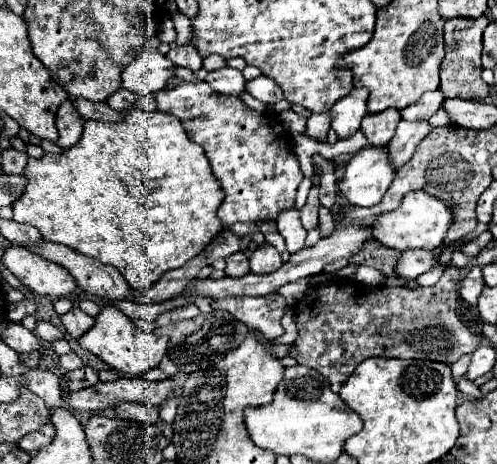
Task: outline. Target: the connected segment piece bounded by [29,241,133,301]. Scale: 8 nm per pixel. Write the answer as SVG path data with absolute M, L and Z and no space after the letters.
M43 241L37 247L29 247L29 249L65 267L75 277L77 285L83 287L87 293L93 293L97 297L111 299L111 301L123 301L123 299L133 301L129 283L123 281L123 275L115 267L99 263L97 259L89 259L59 243Z

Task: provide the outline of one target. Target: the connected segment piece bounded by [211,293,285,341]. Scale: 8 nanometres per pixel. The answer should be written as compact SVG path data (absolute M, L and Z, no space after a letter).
M269 293L263 297L227 297L211 303L215 309L229 311L237 321L245 323L249 329L261 331L269 341L283 335L281 317L285 311L285 299L279 293Z

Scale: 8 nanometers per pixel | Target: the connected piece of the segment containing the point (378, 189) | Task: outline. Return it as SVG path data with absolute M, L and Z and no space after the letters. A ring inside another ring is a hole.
M367 145L347 163L345 177L339 183L341 193L351 205L377 205L395 179L397 167L389 159L387 147Z

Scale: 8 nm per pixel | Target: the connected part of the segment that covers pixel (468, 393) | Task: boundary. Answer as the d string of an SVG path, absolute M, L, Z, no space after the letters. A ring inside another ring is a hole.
M465 375L457 379L457 389L459 389L467 399L479 399L479 397L481 397L481 393L479 393L477 385L473 385L471 381L467 381L467 377L465 377Z

